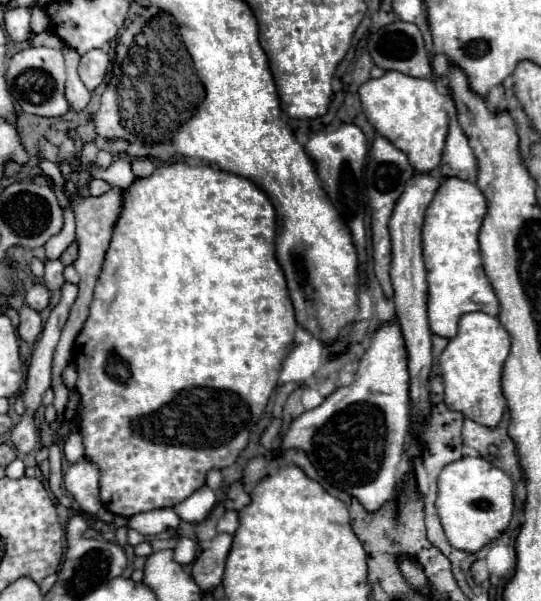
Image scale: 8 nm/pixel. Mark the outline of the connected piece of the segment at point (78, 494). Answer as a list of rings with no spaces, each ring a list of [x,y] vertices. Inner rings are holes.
[[[80,458],[76,464],[72,464],[64,474],[64,486],[68,494],[80,504],[82,512],[96,516],[102,510],[102,502],[98,498],[98,468],[86,458]]]

